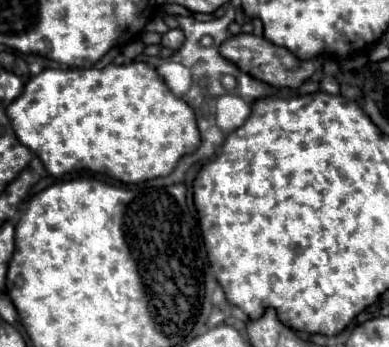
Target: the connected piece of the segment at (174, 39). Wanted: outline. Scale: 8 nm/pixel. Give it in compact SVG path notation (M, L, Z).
M169 29L169 31L163 35L161 45L163 45L163 47L169 47L169 49L179 49L179 47L183 45L183 41L185 41L185 35L183 35L181 29Z

